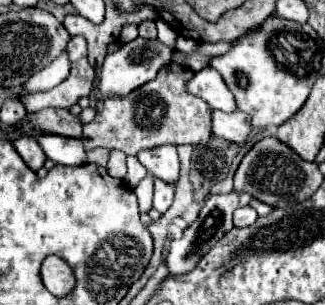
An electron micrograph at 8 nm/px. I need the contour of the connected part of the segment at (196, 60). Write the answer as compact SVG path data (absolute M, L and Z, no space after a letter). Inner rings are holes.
M235 41L230 43L200 43L193 55L185 55L185 65L187 65L189 69L193 69L193 71L201 71L201 69L209 67L209 61L211 61L213 57L227 53L234 44Z

